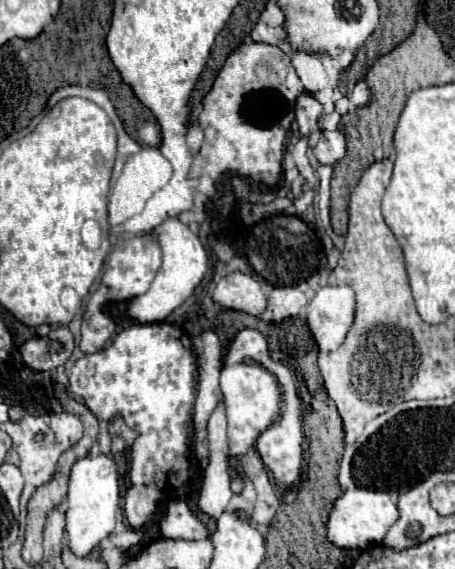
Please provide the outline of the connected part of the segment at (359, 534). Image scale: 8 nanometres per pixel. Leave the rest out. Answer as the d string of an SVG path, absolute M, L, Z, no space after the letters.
M366 488L348 490L334 502L334 508L330 512L326 524L328 540L338 548L348 548L348 550L364 550L372 546L380 546L386 532L390 530L390 526L396 522L398 516L400 512L388 492L366 490Z

